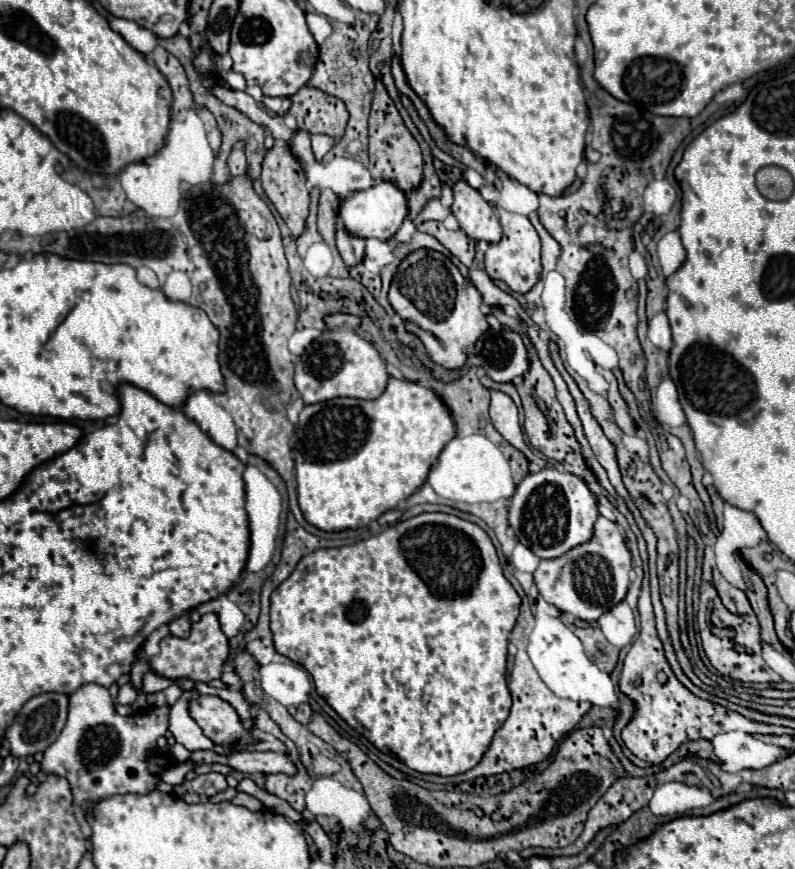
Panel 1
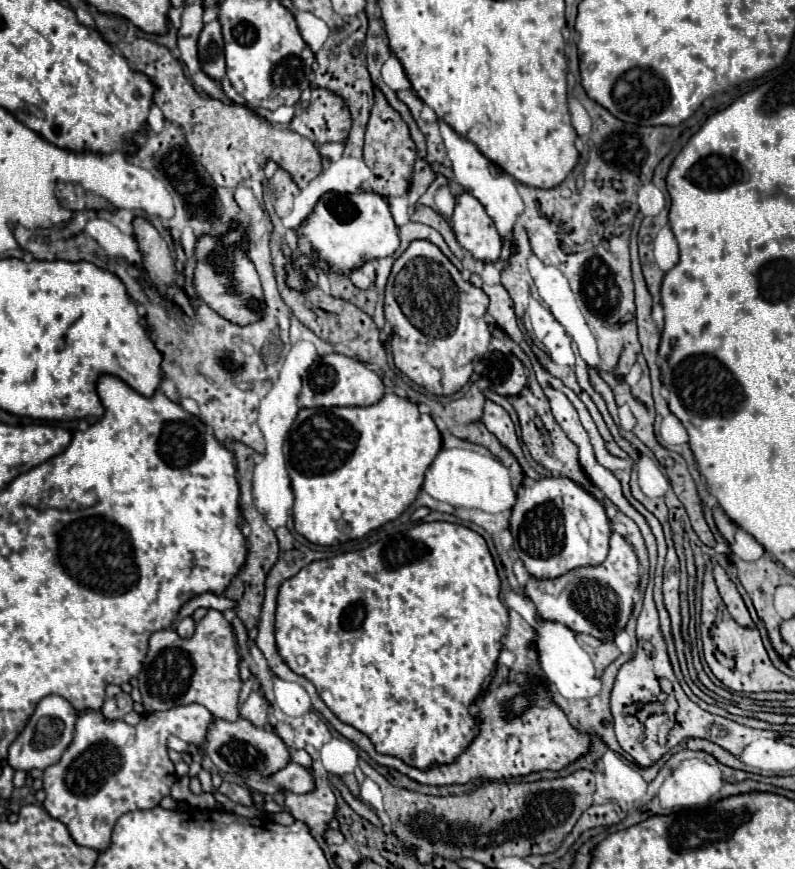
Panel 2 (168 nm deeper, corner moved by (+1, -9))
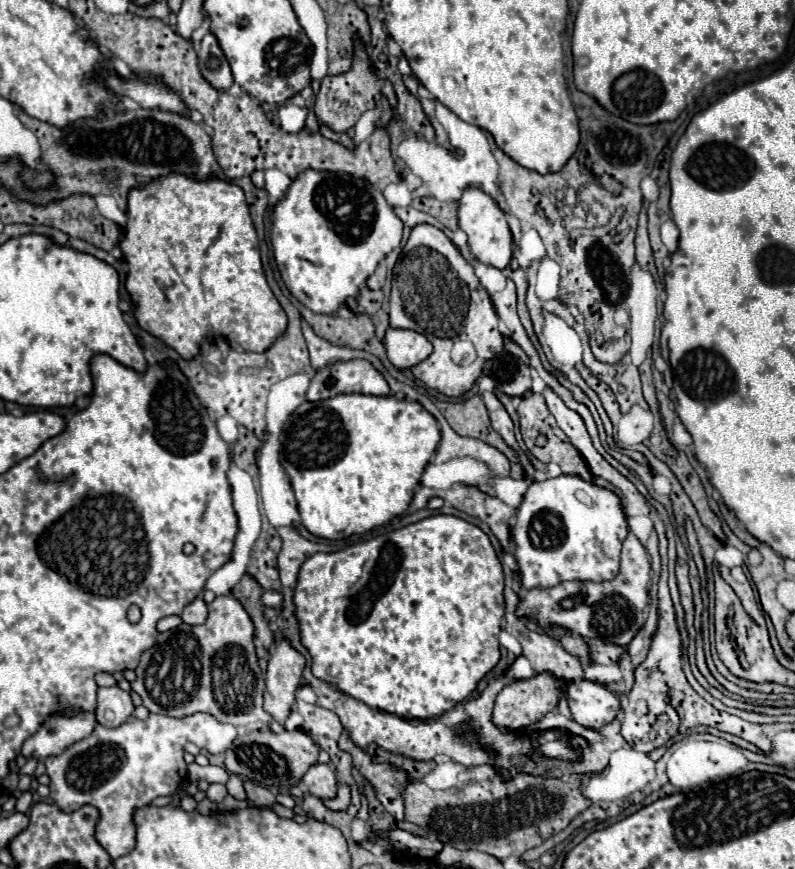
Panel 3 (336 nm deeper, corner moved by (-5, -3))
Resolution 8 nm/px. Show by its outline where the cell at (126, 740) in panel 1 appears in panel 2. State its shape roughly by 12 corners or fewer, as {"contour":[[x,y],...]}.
{"contour":[[198,703],[138,725],[80,711],[44,769],[44,809],[78,845],[170,793],[170,735],[204,743]]}

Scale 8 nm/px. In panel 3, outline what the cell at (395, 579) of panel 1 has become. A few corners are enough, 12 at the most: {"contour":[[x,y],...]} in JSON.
{"contour":[[454,515],[316,553],[312,673],[430,719],[498,663],[504,573]]}

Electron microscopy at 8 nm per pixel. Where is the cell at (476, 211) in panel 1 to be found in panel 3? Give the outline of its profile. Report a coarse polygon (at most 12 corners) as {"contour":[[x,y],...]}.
{"contour":[[468,187],[458,225],[480,263],[512,259],[506,213],[488,193]]}

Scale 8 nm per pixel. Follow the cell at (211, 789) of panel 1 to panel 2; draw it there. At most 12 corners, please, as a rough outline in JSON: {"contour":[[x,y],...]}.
{"contour":[[222,783],[220,793],[240,805],[252,805],[250,791],[236,783]]}

